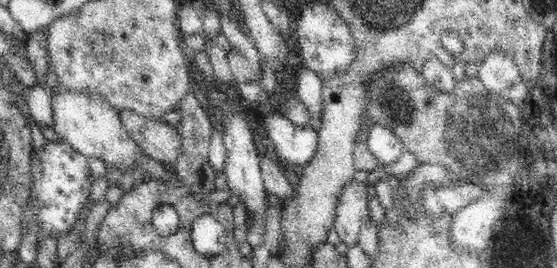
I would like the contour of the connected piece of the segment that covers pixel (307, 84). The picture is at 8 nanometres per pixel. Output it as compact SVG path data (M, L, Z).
M304 64L304 69L301 69L297 73L298 77L298 89L297 94L300 99L309 107L309 113L311 113L312 127L320 126L321 121L318 118L318 113L323 111L323 97L322 97L322 81L320 76L316 75L316 72Z

